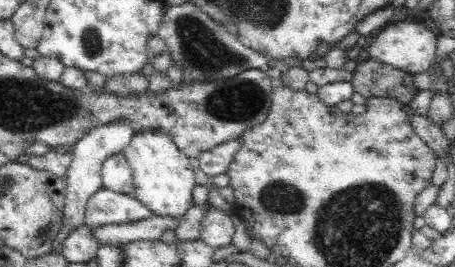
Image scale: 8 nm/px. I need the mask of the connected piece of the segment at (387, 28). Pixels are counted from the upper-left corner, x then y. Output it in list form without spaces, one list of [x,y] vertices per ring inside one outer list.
[[[420,20],[393,22],[385,25],[376,37],[369,48],[369,54],[373,58],[409,74],[419,74],[432,68],[439,34],[427,22]]]

